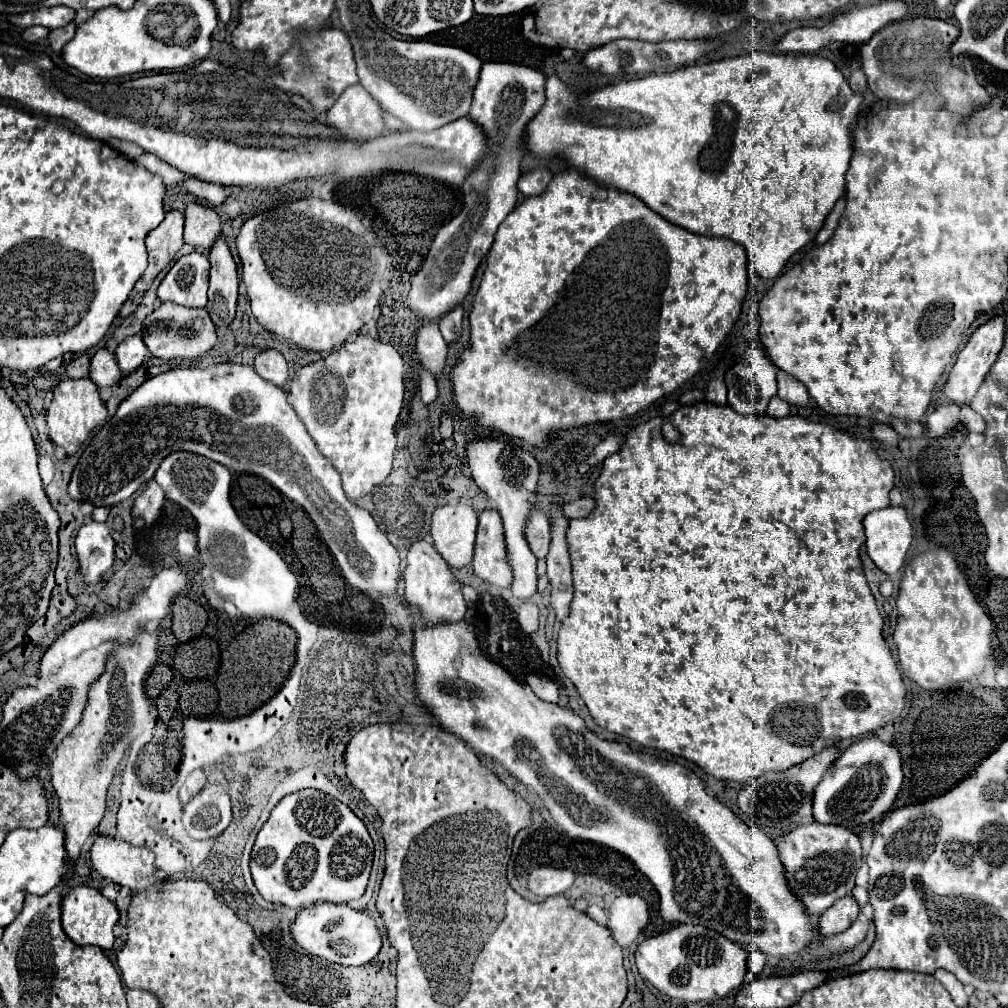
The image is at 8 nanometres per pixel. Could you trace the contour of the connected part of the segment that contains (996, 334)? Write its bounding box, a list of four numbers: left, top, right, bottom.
[944,316,1004,406]

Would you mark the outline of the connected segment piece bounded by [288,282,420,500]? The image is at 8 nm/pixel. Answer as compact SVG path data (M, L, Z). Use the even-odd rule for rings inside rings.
M396 282L396 288L392 288L392 284L386 284L384 288L384 294L382 294L382 302L380 302L380 316L376 322L368 322L358 334L356 338L350 338L348 342L344 342L338 350L332 350L328 356L308 364L308 366L302 366L294 372L294 378L290 380L290 388L288 388L288 402L292 404L294 412L298 414L298 418L304 422L308 434L312 436L312 440L316 442L318 450L322 452L322 456L326 456L330 460L330 464L338 470L340 478L342 478L342 488L346 492L346 496L350 500L358 500L360 496L366 496L370 494L378 484L382 484L386 480L386 476L390 474L392 470L392 462L394 462L394 452L396 452L396 434L394 434L394 426L398 422L398 414L402 410L402 402L404 402L404 362L402 362L402 356L398 352L414 352L414 338L416 338L416 332L418 332L418 326L416 320L412 320L412 316L408 316L408 306L402 304L402 282Z

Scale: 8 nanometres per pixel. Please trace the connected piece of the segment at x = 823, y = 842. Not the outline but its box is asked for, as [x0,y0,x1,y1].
[776,822,862,916]

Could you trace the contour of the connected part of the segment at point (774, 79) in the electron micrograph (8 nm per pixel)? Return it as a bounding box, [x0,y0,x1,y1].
[526,54,862,280]

